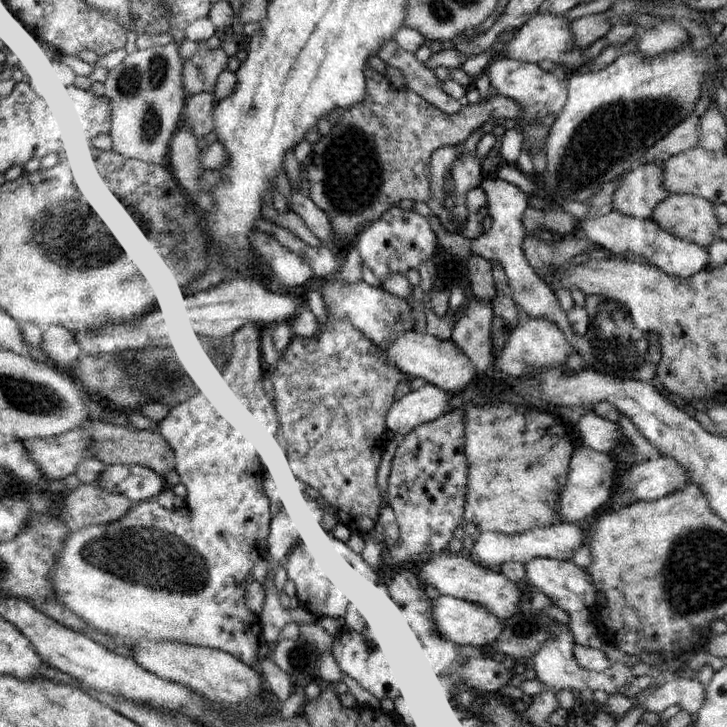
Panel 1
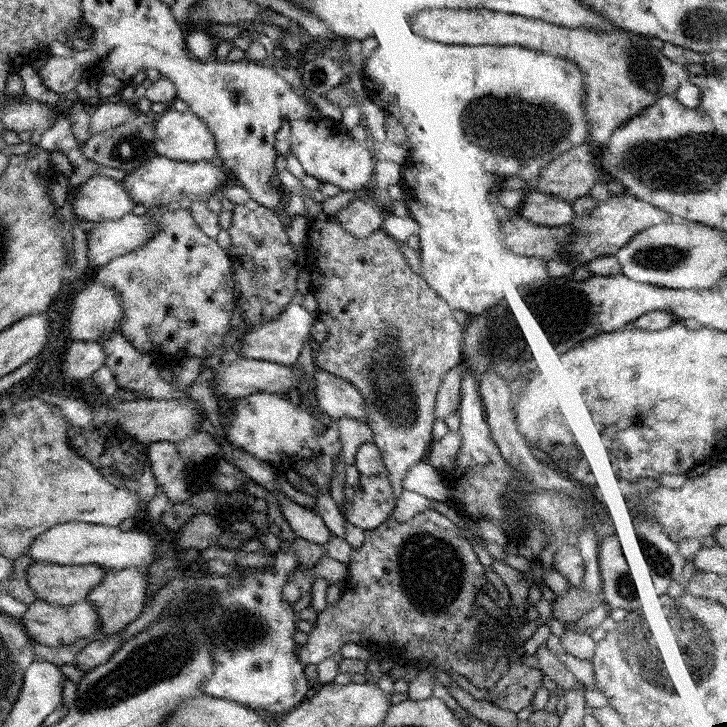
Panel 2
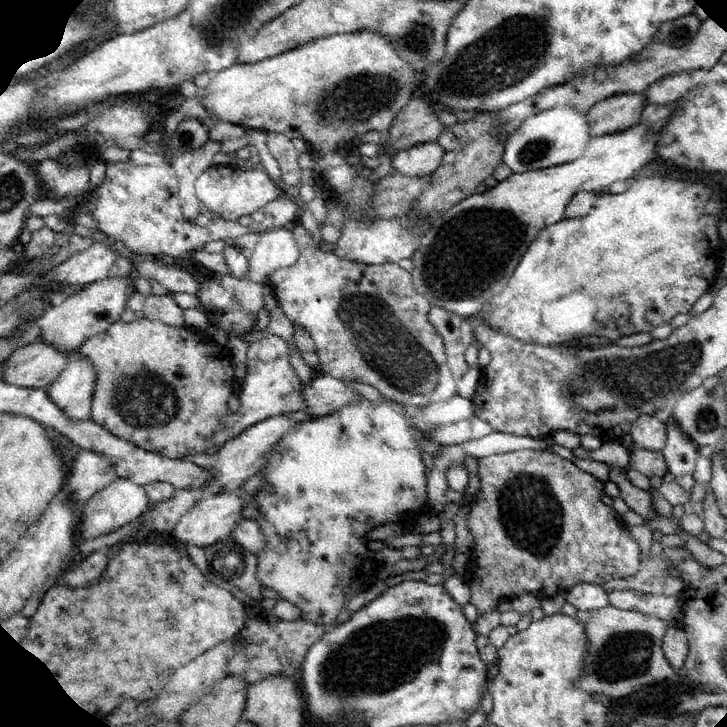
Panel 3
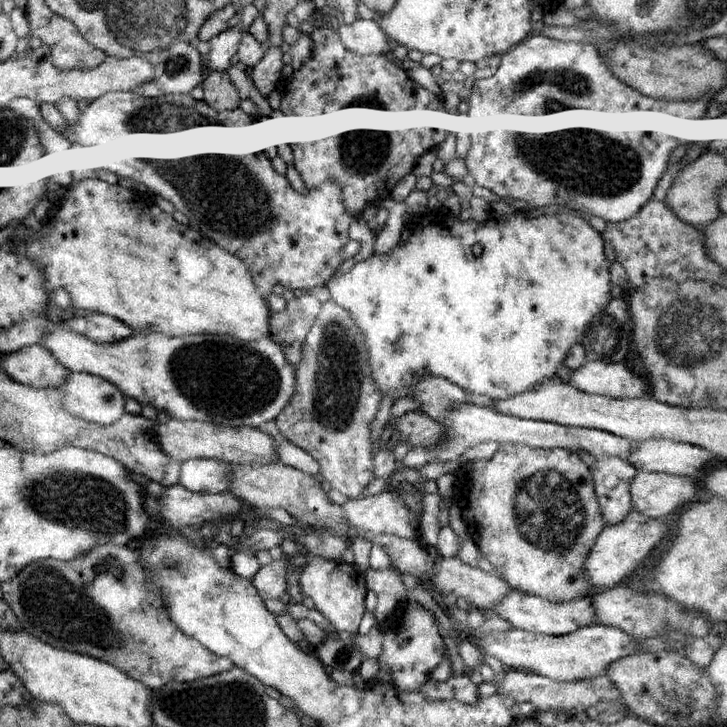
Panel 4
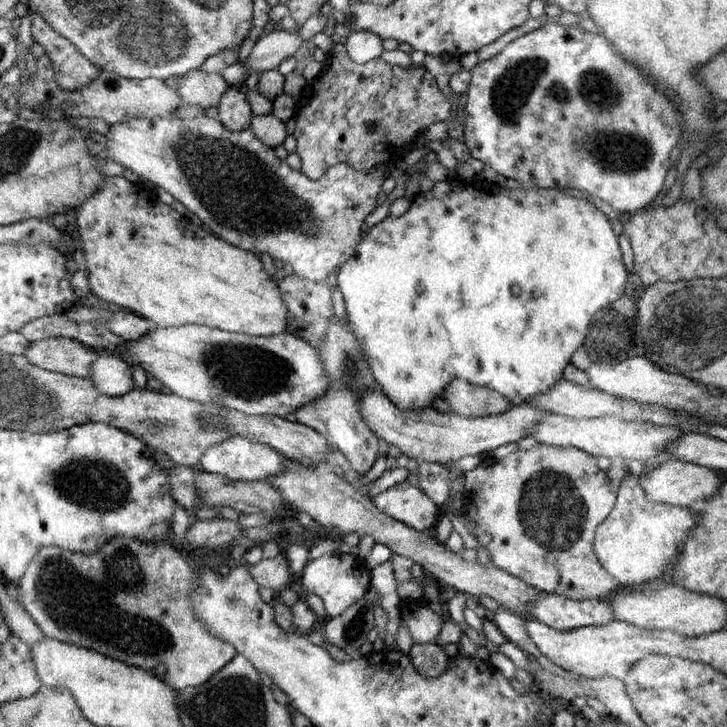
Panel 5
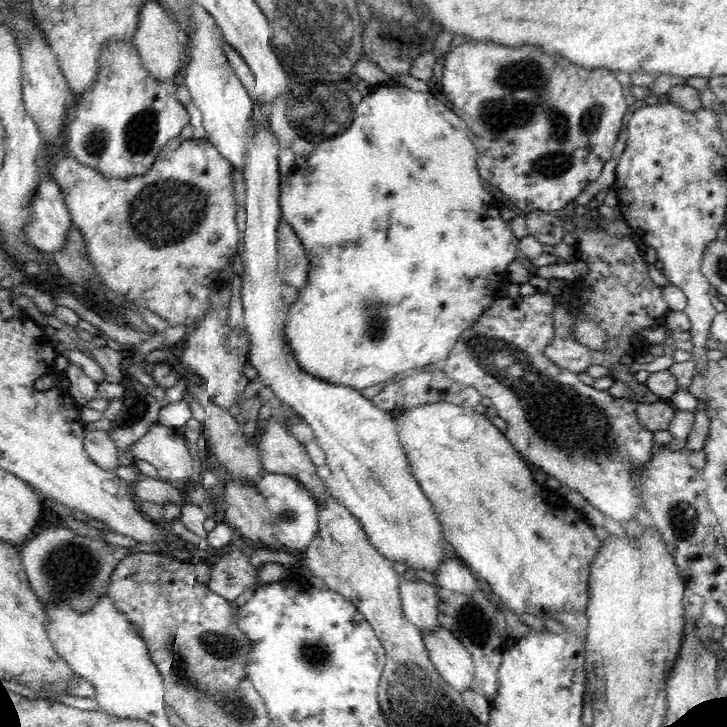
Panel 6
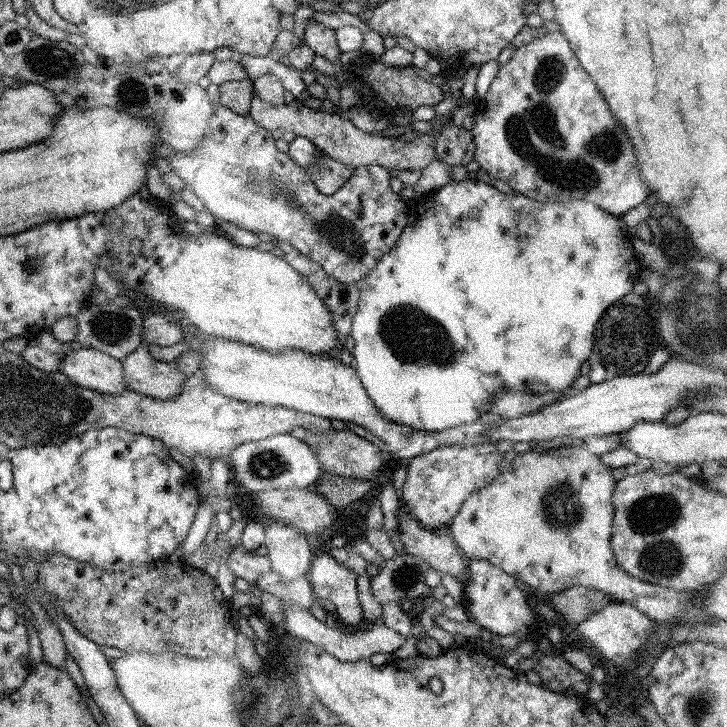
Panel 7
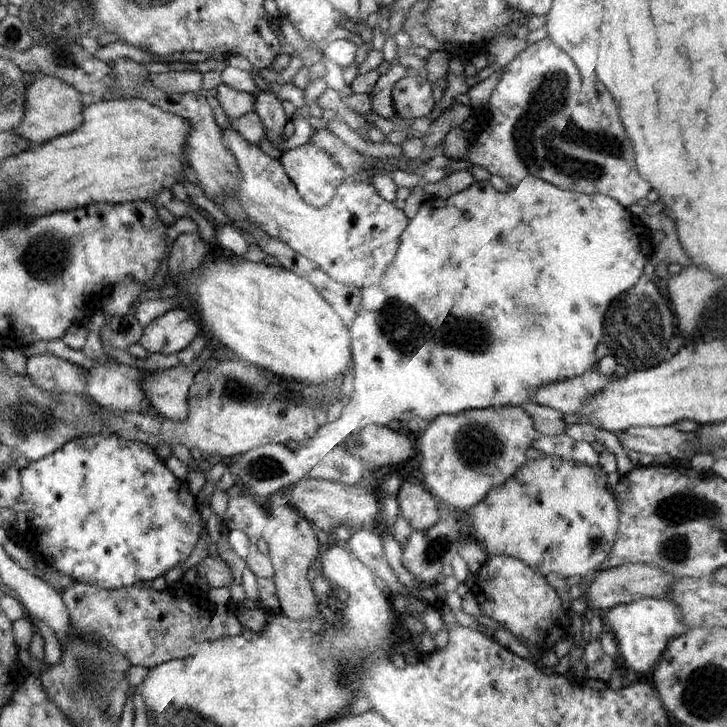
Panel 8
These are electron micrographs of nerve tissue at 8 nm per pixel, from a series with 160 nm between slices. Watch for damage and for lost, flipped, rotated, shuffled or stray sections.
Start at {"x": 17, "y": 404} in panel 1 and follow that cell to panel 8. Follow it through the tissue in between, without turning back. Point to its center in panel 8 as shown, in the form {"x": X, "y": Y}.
{"x": 169, "y": 391}

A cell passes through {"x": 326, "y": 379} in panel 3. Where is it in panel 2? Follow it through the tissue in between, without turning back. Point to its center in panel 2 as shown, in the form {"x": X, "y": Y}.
{"x": 336, "y": 397}

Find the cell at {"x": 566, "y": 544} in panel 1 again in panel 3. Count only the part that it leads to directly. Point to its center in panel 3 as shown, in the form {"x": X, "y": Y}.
{"x": 70, "y": 391}

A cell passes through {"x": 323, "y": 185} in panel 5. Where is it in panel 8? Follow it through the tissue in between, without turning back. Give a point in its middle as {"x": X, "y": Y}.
{"x": 354, "y": 238}

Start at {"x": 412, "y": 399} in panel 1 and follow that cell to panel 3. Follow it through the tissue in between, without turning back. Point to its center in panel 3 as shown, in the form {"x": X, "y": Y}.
{"x": 271, "y": 387}

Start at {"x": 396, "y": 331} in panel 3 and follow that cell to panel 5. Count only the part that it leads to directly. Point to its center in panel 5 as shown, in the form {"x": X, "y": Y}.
{"x": 337, "y": 418}

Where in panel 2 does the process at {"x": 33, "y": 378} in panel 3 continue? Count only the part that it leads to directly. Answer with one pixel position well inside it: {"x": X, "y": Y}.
{"x": 101, "y": 198}

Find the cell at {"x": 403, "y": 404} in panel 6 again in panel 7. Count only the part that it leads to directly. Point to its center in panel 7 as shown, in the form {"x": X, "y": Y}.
{"x": 341, "y": 299}

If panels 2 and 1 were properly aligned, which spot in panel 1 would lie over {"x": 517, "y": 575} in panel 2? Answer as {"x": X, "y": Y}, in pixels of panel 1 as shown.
{"x": 272, "y": 117}

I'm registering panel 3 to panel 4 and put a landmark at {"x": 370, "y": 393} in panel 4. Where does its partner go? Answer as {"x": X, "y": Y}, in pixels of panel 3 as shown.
{"x": 348, "y": 356}

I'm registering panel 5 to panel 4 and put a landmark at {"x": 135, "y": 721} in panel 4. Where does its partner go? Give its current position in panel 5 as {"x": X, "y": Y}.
{"x": 139, "y": 719}

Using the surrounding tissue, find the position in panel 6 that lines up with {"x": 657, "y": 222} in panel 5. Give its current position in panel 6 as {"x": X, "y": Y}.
{"x": 424, "y": 57}

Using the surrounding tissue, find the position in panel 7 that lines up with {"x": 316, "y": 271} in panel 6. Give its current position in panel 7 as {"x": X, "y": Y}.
{"x": 473, "y": 380}

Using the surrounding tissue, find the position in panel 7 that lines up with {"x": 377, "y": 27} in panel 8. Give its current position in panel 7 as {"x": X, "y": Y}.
{"x": 381, "y": 15}

